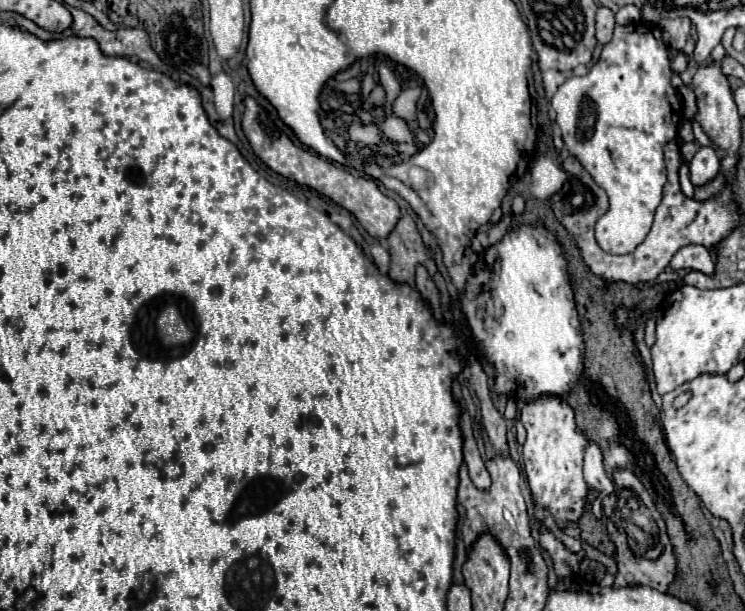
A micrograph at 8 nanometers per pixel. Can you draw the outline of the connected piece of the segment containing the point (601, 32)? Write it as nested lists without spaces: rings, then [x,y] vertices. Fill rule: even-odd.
[[[600,7],[598,13],[596,13],[596,39],[600,45],[608,43],[612,39],[612,33],[614,33],[614,13],[606,7]]]

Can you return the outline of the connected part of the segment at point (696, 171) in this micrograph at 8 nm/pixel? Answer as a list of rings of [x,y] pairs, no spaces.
[[[700,147],[690,163],[690,181],[694,187],[710,183],[720,173],[720,157],[712,147]]]

